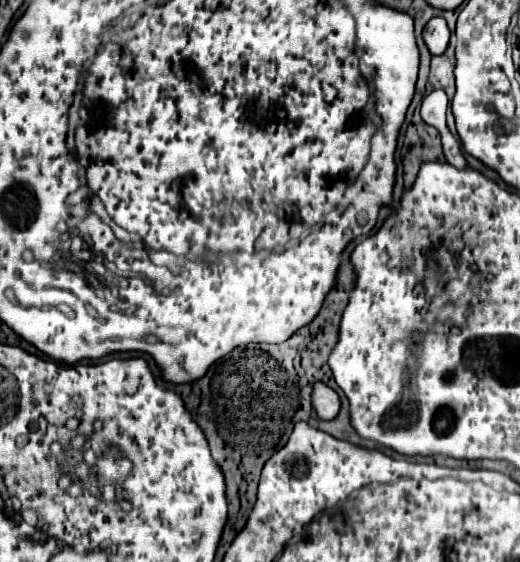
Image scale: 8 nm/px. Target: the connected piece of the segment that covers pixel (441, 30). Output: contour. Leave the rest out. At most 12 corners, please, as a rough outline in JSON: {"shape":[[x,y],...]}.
{"shape":[[433,17],[423,29],[423,41],[433,55],[449,43],[443,17]]}

